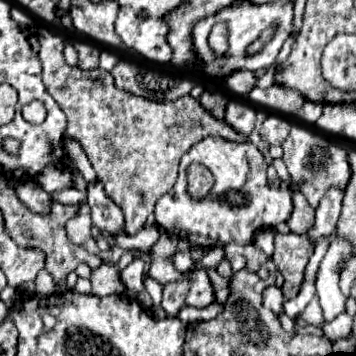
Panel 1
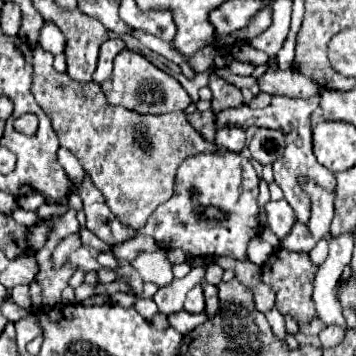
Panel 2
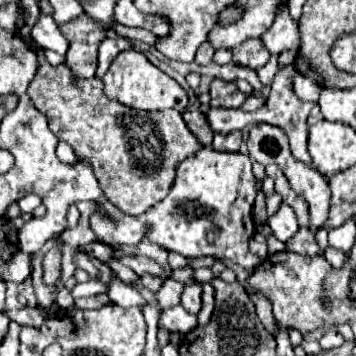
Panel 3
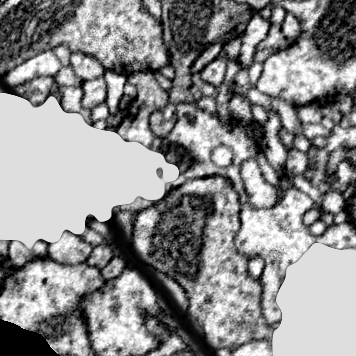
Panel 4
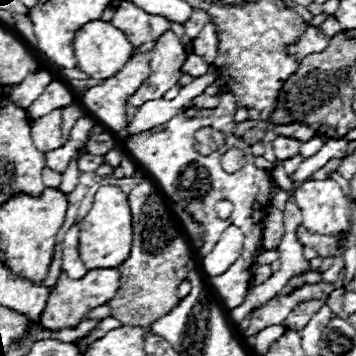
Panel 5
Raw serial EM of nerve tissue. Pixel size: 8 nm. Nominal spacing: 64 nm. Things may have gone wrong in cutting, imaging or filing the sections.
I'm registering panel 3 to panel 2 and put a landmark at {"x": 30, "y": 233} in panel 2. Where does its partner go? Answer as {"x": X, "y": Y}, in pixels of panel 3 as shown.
{"x": 30, "y": 233}

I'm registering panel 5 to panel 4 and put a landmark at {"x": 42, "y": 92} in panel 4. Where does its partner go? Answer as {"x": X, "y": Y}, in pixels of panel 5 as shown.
{"x": 158, "y": 30}

